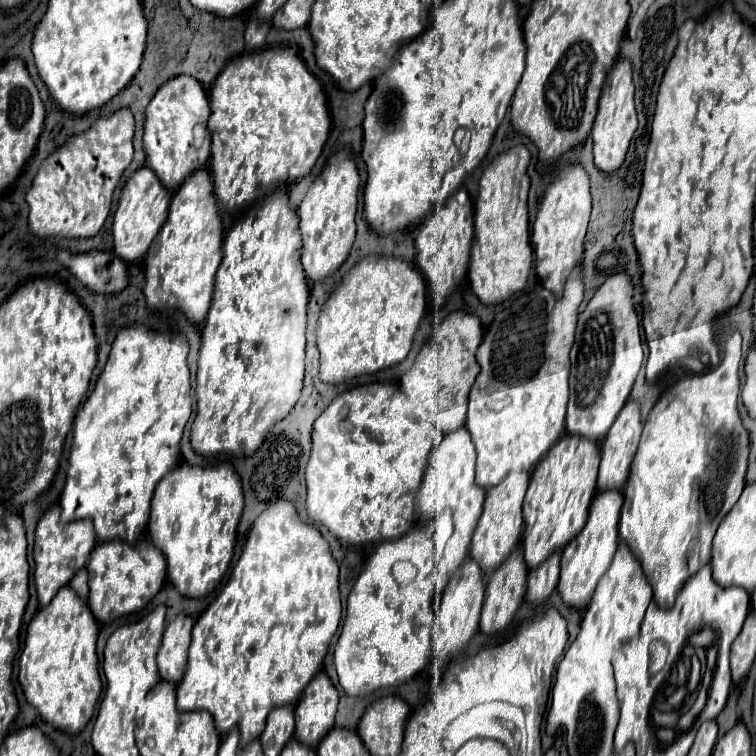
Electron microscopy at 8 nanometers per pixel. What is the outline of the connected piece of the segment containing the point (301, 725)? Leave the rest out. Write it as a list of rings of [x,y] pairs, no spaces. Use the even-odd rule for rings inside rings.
[[[320,671],[304,689],[296,707],[296,733],[294,737],[306,747],[316,747],[324,735],[334,727],[338,705],[338,689],[328,675]]]

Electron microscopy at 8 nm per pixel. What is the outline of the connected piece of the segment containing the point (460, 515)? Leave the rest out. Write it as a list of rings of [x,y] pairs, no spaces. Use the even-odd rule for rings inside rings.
[[[458,429],[452,431],[450,435],[444,435],[442,443],[432,449],[430,459],[428,459],[428,469],[422,479],[422,485],[418,487],[420,491],[416,493],[416,507],[420,517],[428,523],[430,519],[436,519],[442,515],[446,509],[452,511],[454,515],[454,533],[448,539],[446,551],[442,561],[438,563],[438,583],[436,583],[436,597],[434,597],[434,609],[438,609],[438,603],[442,601],[442,591],[446,583],[450,581],[450,575],[466,561],[472,533],[476,529],[476,523],[480,519],[484,499],[486,499],[486,489],[476,485],[474,481],[474,467],[476,467],[476,447],[472,443],[472,437],[468,429]]]

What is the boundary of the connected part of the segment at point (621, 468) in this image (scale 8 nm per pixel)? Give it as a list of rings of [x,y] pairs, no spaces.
[[[628,401],[626,407],[618,413],[618,419],[614,421],[604,439],[598,491],[624,487],[630,473],[630,463],[634,459],[640,441],[640,433],[642,433],[640,407],[636,401]]]

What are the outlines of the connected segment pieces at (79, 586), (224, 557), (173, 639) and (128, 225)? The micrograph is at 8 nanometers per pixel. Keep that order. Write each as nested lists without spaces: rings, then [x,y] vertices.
[[[86,569],[84,571],[78,571],[76,575],[74,575],[74,579],[70,581],[70,587],[80,595],[80,599],[88,599],[88,573],[86,573]]]
[[[180,463],[174,471],[170,471],[156,487],[152,497],[152,511],[150,511],[150,523],[148,533],[154,541],[154,545],[162,551],[168,565],[168,579],[178,589],[182,597],[206,597],[222,579],[226,573],[232,555],[234,555],[234,543],[236,543],[236,525],[240,521],[244,507],[242,487],[236,471],[232,465],[222,463],[215,466],[200,467]]]
[[[184,613],[176,615],[176,619],[170,625],[166,625],[164,639],[158,651],[158,669],[164,681],[170,681],[174,685],[182,681],[192,627],[194,627],[194,619]]]
[[[140,167],[126,181],[126,185],[122,189],[120,203],[118,203],[118,211],[114,215],[114,225],[112,225],[114,253],[120,259],[124,259],[128,263],[134,263],[134,261],[138,261],[138,259],[142,259],[146,255],[150,243],[154,241],[154,237],[162,229],[162,223],[166,221],[166,211],[170,207],[170,199],[172,199],[172,191],[168,191],[158,181],[154,171],[148,169],[148,167]]]

